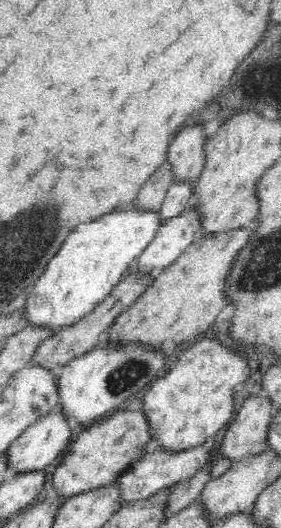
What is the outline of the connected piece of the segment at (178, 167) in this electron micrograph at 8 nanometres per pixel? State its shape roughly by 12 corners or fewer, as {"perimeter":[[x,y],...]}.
{"perimeter":[[204,124],[184,127],[166,145],[172,184],[202,172]]}

